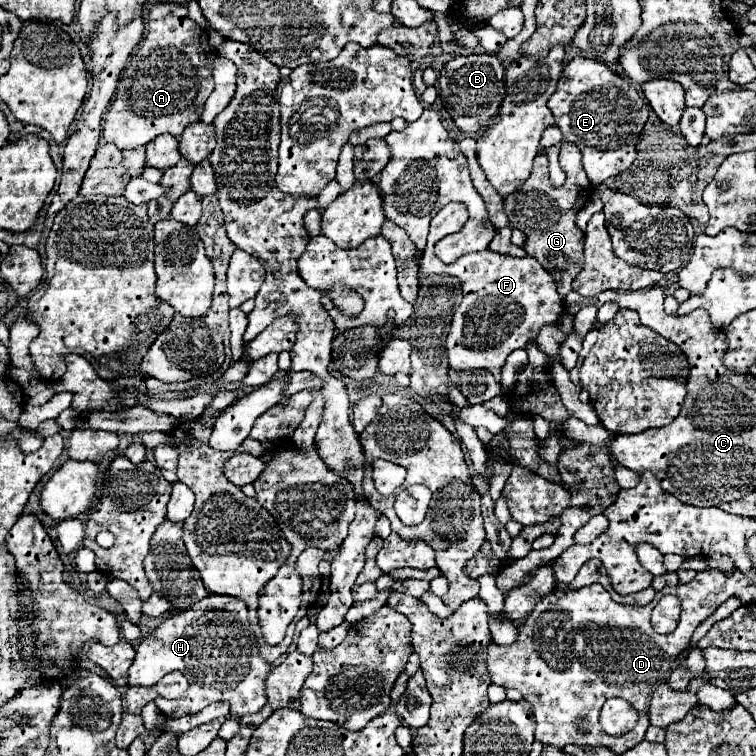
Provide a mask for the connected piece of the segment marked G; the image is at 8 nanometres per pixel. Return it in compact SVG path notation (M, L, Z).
M571 142L561 144L559 162L561 162L561 168L565 168L567 172L567 180L561 188L555 188L549 184L547 160L543 154L539 154L535 158L533 172L525 180L525 184L517 192L513 192L513 196L505 198L505 212L509 216L511 226L535 224L523 230L527 234L525 252L529 256L535 256L541 262L541 266L553 276L557 284L557 292L563 300L571 292L573 278L583 268L583 232L577 228L575 218L577 218L577 212L585 206L585 202L591 198L591 182L581 166L581 150L575 144Z

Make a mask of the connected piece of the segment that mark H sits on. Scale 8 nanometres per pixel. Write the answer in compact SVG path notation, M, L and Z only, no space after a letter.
M211 594L205 600L193 604L193 608L181 610L175 616L165 618L157 630L143 638L135 648L137 656L129 668L127 686L145 686L151 688L163 674L181 670L191 682L191 698L183 696L180 700L168 700L157 697L155 703L165 716L185 716L195 714L209 706L211 702L229 702L233 706L233 716L243 718L259 712L265 698L265 678L275 666L281 664L288 654L296 650L300 632L310 625L306 616L295 627L295 636L288 651L273 664L267 664L259 658L259 646L253 640L253 632L247 622L247 606L231 596Z

